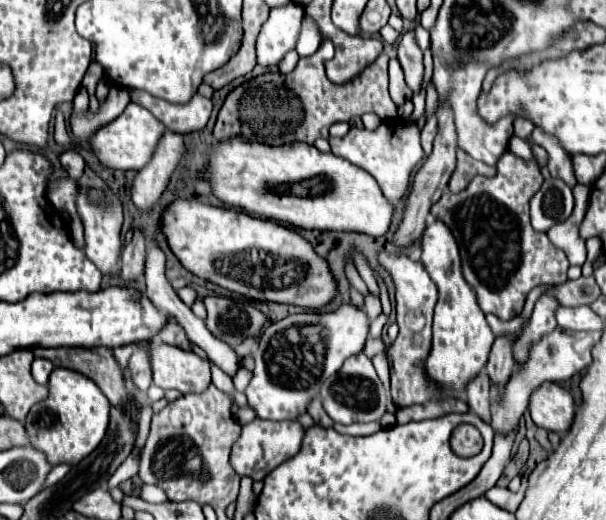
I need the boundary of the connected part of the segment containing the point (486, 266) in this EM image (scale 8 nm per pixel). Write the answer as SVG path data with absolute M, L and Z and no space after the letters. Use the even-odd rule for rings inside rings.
M506 151L496 165L494 177L476 175L460 193L444 191L432 207L432 215L442 221L458 241L462 271L466 281L476 289L478 305L484 313L494 313L502 321L510 321L522 313L532 287L542 283L560 285L568 279L568 259L564 251L554 247L546 233L534 231L530 225L528 203L540 185L542 173L536 161L526 161Z

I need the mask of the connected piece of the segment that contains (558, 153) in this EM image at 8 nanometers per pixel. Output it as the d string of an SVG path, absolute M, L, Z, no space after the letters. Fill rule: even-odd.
M534 129L532 135L526 139L528 143L536 143L542 145L548 151L548 171L552 177L562 179L568 187L574 187L578 181L574 177L574 169L572 169L572 161L570 157L558 147L558 143L554 143L554 139L550 139L550 135L542 135L542 131Z

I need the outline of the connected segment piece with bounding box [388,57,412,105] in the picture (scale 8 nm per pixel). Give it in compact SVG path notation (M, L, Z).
M396 57L390 59L390 97L396 105L402 105L404 101L410 101L412 99L412 91L406 87L406 81L404 81L404 75L402 75L402 69L400 69L400 63Z

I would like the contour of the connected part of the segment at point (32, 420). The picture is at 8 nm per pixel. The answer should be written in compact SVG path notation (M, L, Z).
M54 369L48 391L48 397L36 403L24 419L28 441L36 451L46 455L50 465L76 465L86 455L90 455L106 435L110 403L94 381L70 369Z

